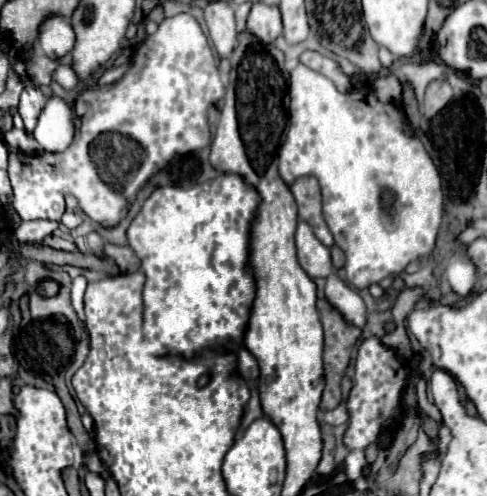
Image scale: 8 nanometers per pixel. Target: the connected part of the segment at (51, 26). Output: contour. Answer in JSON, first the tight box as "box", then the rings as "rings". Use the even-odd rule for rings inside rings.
{"box":[38,16,74,58],"rings":[[[54,16],[40,26],[38,46],[48,58],[62,58],[74,48],[74,30],[66,18]]]}

